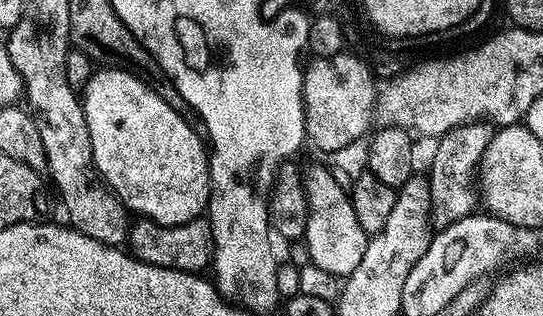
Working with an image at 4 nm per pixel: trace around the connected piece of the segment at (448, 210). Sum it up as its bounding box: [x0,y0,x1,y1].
[427,123,494,227]

